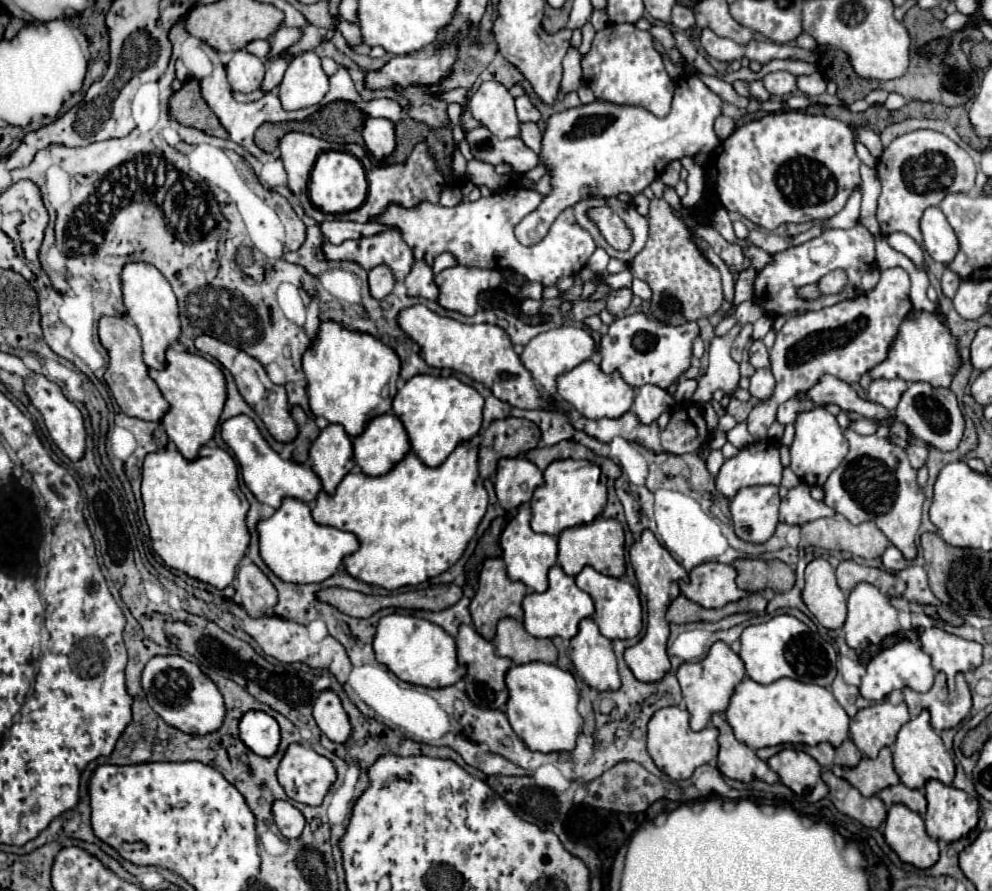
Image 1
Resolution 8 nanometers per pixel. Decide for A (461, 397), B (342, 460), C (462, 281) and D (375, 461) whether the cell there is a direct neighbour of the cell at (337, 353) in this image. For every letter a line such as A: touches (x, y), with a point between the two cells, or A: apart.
A: touches (392, 400)
B: touches (342, 427)
C: apart
D: touches (369, 421)

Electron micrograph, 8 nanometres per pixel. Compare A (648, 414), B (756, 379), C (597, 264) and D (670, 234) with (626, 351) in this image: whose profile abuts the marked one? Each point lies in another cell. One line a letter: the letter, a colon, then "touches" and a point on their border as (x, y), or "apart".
A: touches (654, 385)
B: apart
C: apart
D: touches (666, 322)

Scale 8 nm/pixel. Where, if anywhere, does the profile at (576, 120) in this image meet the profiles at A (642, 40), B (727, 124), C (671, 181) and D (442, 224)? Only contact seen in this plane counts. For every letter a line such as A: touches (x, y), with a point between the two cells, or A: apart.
A: touches (642, 106)
B: touches (713, 129)
C: touches (667, 165)
D: touches (546, 232)

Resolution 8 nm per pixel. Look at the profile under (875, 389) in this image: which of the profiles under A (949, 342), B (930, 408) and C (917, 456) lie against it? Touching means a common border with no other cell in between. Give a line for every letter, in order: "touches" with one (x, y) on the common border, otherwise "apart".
A: touches (891, 378)
B: touches (900, 396)
C: apart

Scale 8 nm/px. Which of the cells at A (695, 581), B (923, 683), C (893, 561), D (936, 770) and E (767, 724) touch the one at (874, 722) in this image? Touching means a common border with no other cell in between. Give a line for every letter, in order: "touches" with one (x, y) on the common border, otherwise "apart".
A: apart
B: touches (881, 701)
C: apart
D: touches (898, 732)
E: touches (849, 727)

